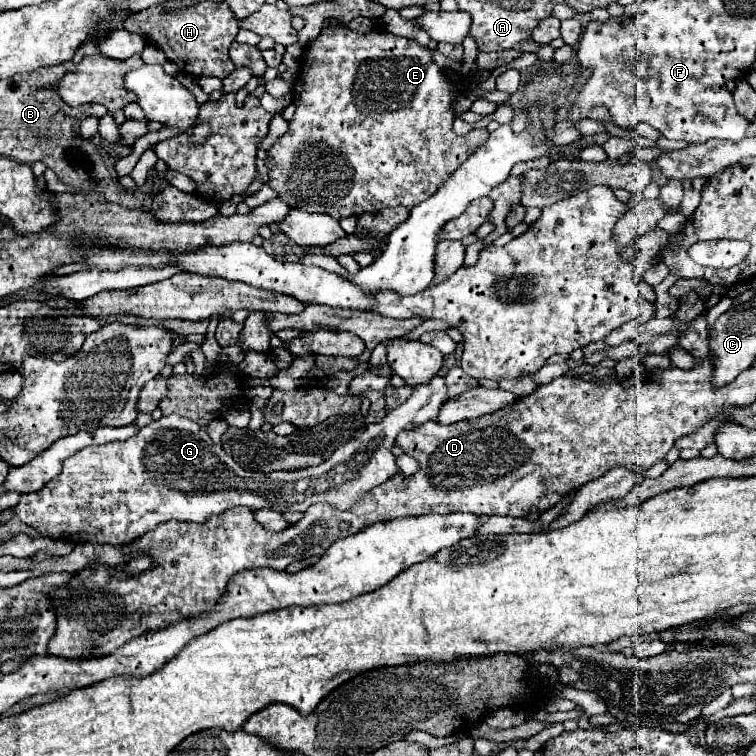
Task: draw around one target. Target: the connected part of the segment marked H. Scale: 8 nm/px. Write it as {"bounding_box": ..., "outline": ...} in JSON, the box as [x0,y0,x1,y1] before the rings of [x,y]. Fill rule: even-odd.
{"bounding_box":[122,2,238,78],"outline":[[[200,2],[196,6],[164,14],[156,4],[144,12],[126,16],[122,26],[130,32],[138,32],[146,42],[152,42],[156,48],[160,48],[166,58],[174,62],[182,72],[196,78],[226,78],[234,70],[234,64],[228,58],[228,48],[238,34],[238,18],[234,16],[234,12],[230,12],[230,6],[226,2]]]}

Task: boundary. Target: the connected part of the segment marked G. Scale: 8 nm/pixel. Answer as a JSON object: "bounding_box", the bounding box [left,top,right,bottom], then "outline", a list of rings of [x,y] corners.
{"bounding_box":[10,376,446,546],"outline":[[[436,376],[436,380],[414,388],[402,406],[390,410],[382,422],[368,424],[360,438],[334,450],[322,464],[284,472],[280,478],[242,470],[194,420],[168,414],[124,442],[82,448],[64,460],[64,468],[54,480],[38,492],[24,494],[10,510],[40,536],[112,546],[130,544],[168,520],[206,522],[210,516],[234,506],[270,508],[286,514],[306,512],[316,502],[328,502],[338,510],[346,510],[368,490],[400,472],[390,452],[398,432],[434,420],[446,400],[444,378]]]}

